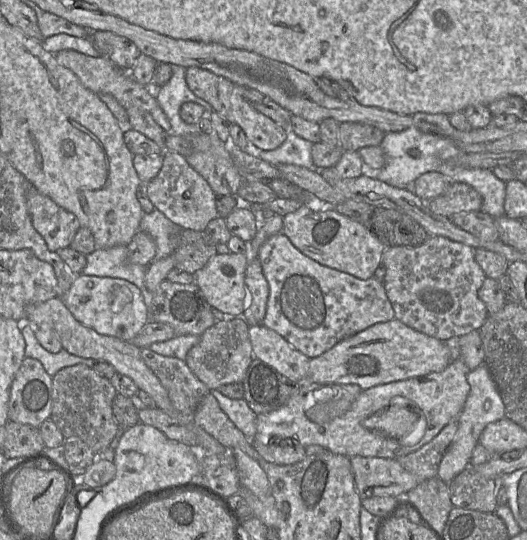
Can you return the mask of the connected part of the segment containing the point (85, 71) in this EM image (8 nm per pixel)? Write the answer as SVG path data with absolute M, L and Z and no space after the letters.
M62 50L54 55L57 62L70 69L85 88L98 95L112 95L126 110L130 107L135 107L142 111L150 112L158 106L153 86L144 86L138 83L130 70L118 67L106 57L91 57L75 50Z

